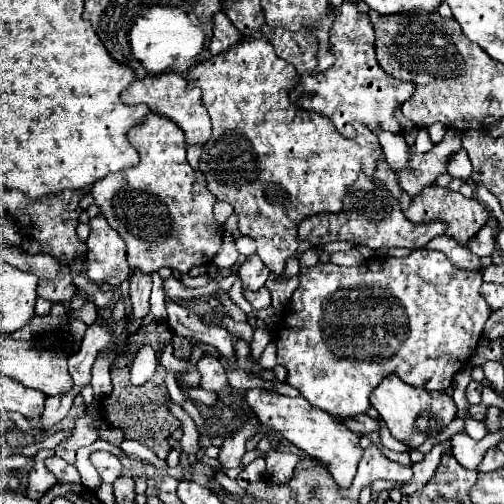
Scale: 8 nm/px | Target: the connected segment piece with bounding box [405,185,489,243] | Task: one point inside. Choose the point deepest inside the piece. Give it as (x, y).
(464, 217)

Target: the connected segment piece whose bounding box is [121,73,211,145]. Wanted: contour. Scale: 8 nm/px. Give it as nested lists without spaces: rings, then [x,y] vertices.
[[[159,73],[159,75],[147,75],[143,79],[137,79],[127,87],[127,91],[123,91],[121,101],[125,105],[145,103],[153,113],[169,117],[185,131],[187,145],[205,143],[211,137],[211,121],[209,121],[209,115],[201,103],[201,91],[189,89],[185,77],[181,77],[179,73]]]

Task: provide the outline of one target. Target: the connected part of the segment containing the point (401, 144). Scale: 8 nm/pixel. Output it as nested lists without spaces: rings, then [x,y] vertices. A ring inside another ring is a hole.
[[[379,125],[375,127],[375,133],[379,137],[379,143],[383,147],[383,153],[387,157],[389,167],[397,173],[401,171],[401,167],[407,165],[407,143],[403,139],[401,133],[393,133],[393,131],[383,131]]]

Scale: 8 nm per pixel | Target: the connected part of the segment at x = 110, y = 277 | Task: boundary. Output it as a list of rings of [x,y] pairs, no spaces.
[[[97,215],[89,221],[91,235],[87,239],[87,277],[93,283],[121,285],[129,275],[129,263],[125,255],[125,241],[109,227],[107,219]]]

